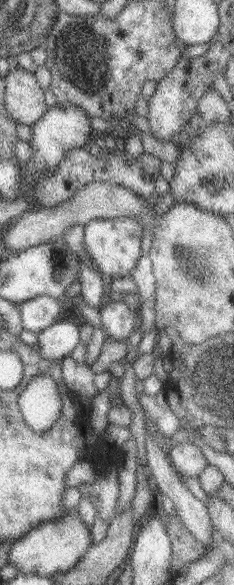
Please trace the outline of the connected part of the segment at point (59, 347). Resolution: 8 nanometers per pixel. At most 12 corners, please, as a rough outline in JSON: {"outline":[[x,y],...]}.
{"outline":[[61,320],[38,333],[43,359],[65,358],[79,341],[78,326]]}

